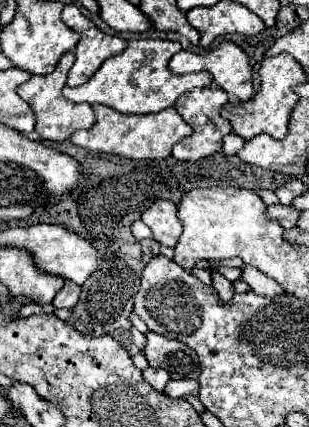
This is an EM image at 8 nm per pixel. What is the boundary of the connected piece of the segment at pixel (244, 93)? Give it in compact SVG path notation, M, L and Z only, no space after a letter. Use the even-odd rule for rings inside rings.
M222 42L218 48L206 54L192 54L192 52L180 50L178 54L172 56L168 68L174 74L206 70L214 76L214 82L222 90L226 90L228 94L234 94L242 102L250 100L254 94L248 56L232 42Z

